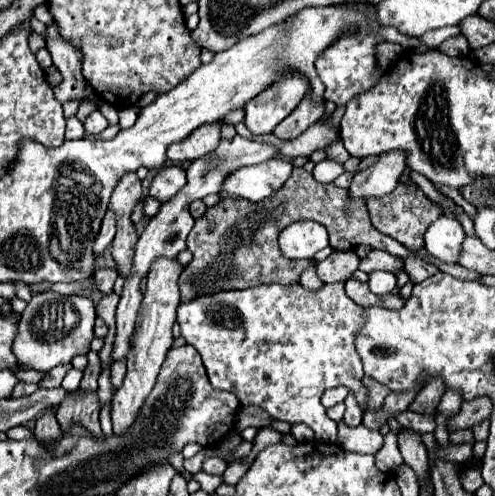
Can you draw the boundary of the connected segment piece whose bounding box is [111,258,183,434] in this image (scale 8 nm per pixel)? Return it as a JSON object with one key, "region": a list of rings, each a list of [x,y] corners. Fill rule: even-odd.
{"region":[[[161,258],[151,266],[151,272],[147,274],[147,290],[143,294],[135,334],[131,336],[131,350],[127,354],[127,374],[125,374],[121,388],[117,390],[117,394],[113,398],[111,420],[113,420],[113,432],[115,434],[123,434],[131,426],[135,416],[139,414],[145,398],[149,396],[149,392],[155,386],[155,380],[157,380],[159,368],[165,360],[165,354],[173,346],[171,326],[175,322],[175,312],[177,312],[177,306],[179,306],[177,280],[179,280],[181,270],[183,268],[175,260]]]}

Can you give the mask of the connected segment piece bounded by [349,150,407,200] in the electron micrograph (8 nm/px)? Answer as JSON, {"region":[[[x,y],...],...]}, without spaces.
{"region":[[[391,150],[391,154],[381,154],[379,160],[369,166],[367,170],[355,174],[349,190],[355,198],[379,198],[383,194],[393,192],[399,178],[407,170],[407,164],[403,162],[403,154],[397,150]]]}

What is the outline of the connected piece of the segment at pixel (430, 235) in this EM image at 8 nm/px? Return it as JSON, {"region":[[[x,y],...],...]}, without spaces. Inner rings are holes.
{"region":[[[441,216],[425,232],[425,250],[445,264],[457,264],[463,240],[465,232],[461,224],[453,218]]]}

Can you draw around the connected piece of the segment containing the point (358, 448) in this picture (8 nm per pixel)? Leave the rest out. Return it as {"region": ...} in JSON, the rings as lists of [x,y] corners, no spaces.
{"region":[[[339,422],[339,438],[337,442],[349,450],[349,452],[357,452],[357,454],[377,454],[379,446],[383,444],[383,436],[377,430],[367,430],[363,424],[357,428],[345,428]]]}

